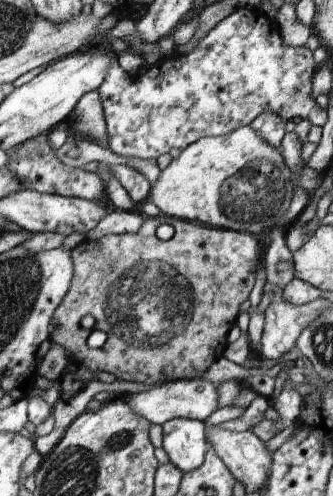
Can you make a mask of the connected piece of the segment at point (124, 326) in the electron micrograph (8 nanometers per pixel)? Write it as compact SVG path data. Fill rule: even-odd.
M162 214L156 217L146 216L144 226L137 233L111 234L95 240L87 240L86 238L76 248L73 248L72 260L75 267L75 277L72 279L71 289L64 298L63 304L56 310L55 328L50 341L53 344L60 345L70 354L74 353L81 360L86 360L87 366L95 374L100 371L108 372L114 374L117 379L137 383L144 382L145 386L152 387L161 386L162 383L178 379L197 379L198 377L202 377L220 359L223 346L227 346L227 334L230 334L235 327L235 320L237 320L237 314L239 314L239 306L249 298L249 292L251 292L251 288L255 284L255 268L258 268L257 242L255 242L255 238L251 236L251 233L208 227L195 221L185 221ZM163 224L172 224L175 229L175 235L170 240L167 240L167 242L159 240L156 236L157 228ZM89 314L95 319L95 326L91 330L89 330L89 326L85 326L85 318L89 318ZM95 329L103 331L108 335L108 340L101 349L89 348L89 336Z

